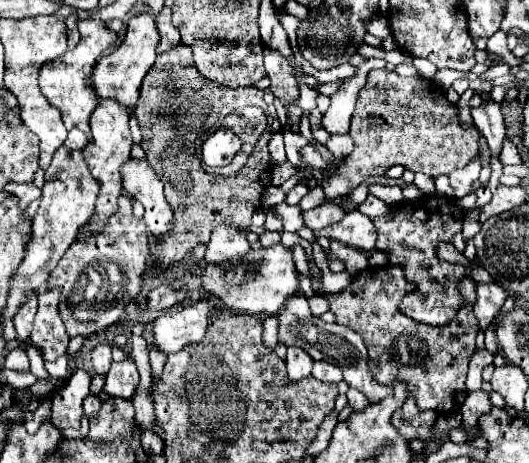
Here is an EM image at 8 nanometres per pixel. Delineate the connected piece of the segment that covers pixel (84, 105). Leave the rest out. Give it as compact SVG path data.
M81 20L77 26L81 32L81 42L65 56L61 56L61 60L55 60L53 64L45 64L45 68L41 68L39 86L41 92L51 100L51 104L61 110L65 128L79 126L89 136L89 116L97 106L97 94L95 88L89 84L89 78L93 74L97 58L117 42L117 34L107 30L101 20Z

